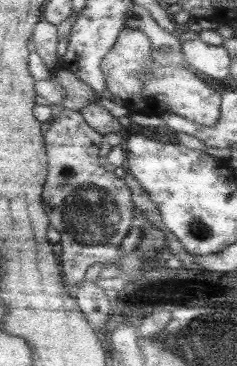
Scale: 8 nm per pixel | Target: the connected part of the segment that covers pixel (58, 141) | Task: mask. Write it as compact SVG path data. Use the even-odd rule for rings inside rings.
M59 107L54 118L50 121L51 127L45 133L44 142L48 159L48 172L43 188L43 207L49 215L53 229L61 234L59 255L62 265L65 287L74 290L85 279L85 273L95 263L115 264L125 253L120 250L120 243L132 226L134 215L138 212L131 201L131 192L125 184L121 172L110 172L99 164L99 147L103 137L95 129L89 127L80 111Z

